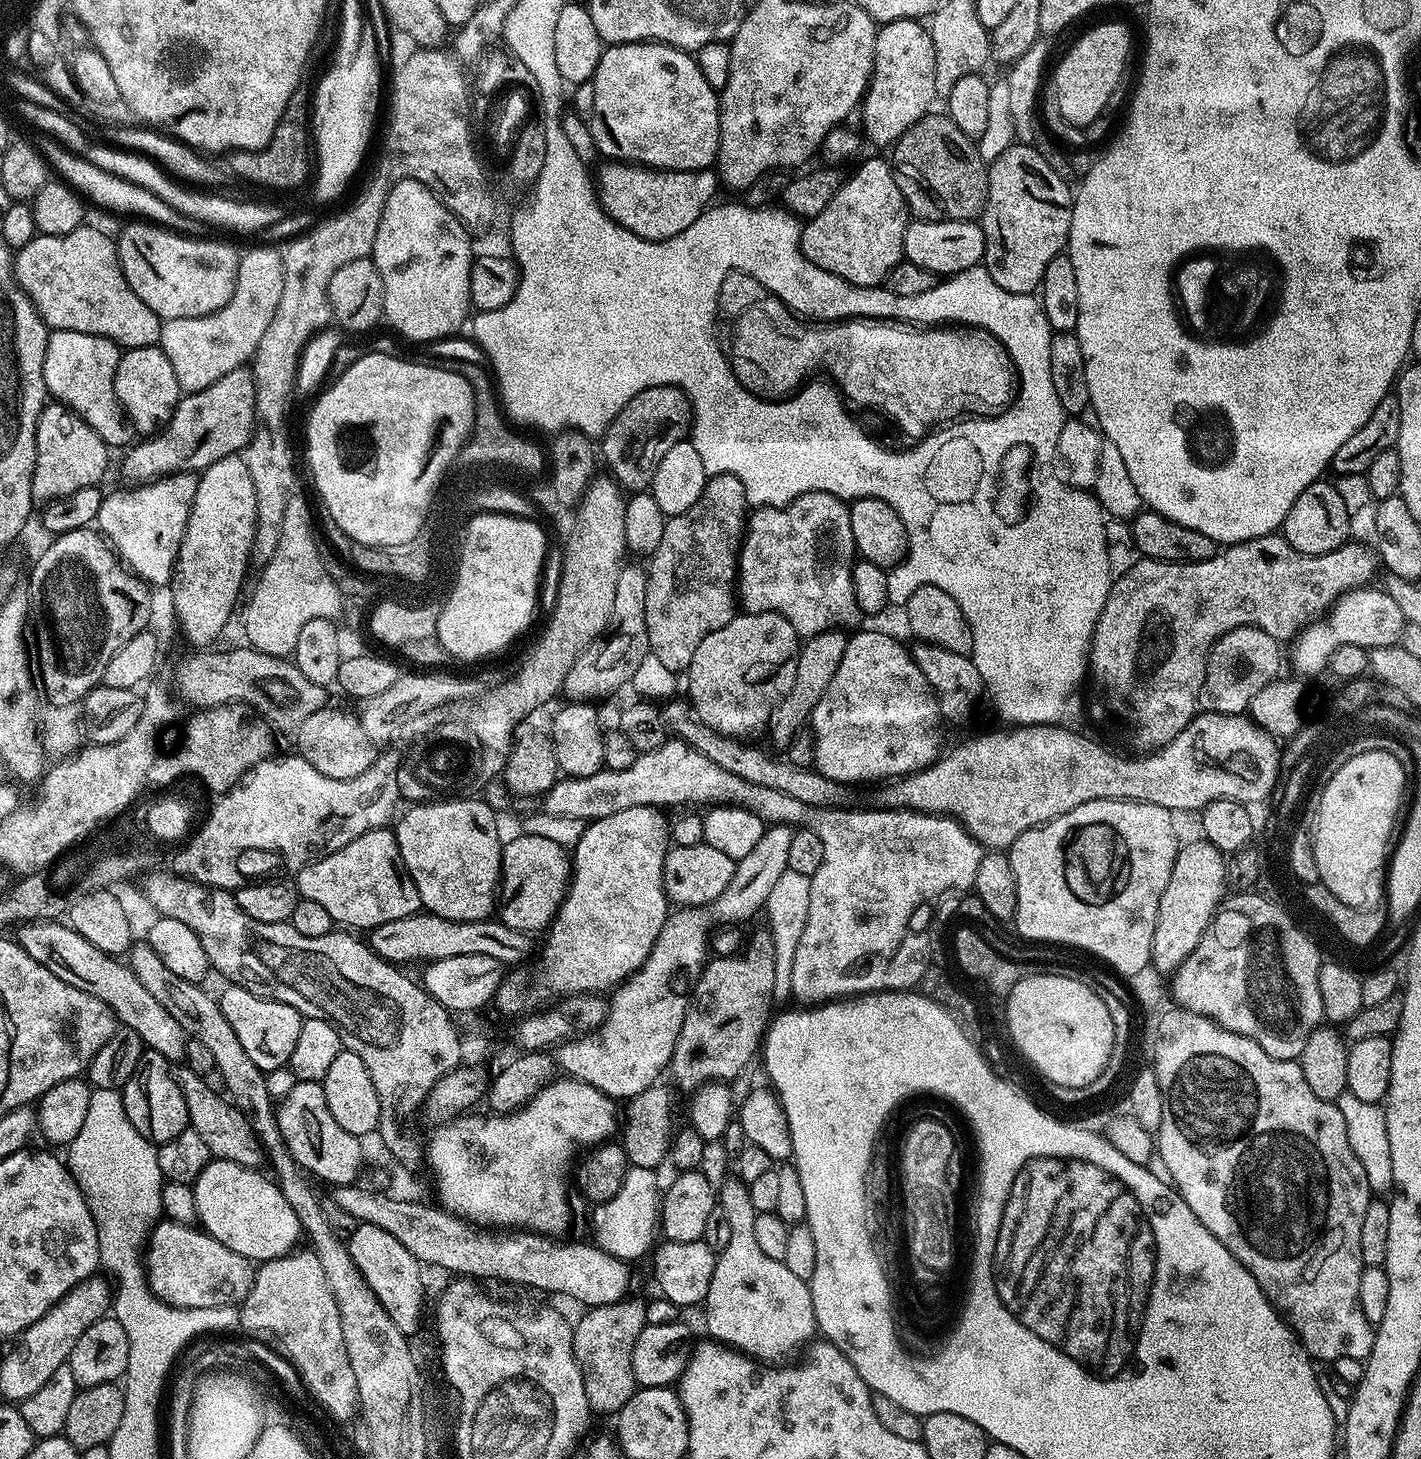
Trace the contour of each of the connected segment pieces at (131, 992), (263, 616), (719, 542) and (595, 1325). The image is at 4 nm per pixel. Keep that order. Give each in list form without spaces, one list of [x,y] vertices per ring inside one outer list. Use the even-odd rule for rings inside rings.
[[[32,922],[20,930],[19,946],[26,950],[26,954],[30,954],[30,958],[49,968],[70,986],[106,1002],[119,1023],[138,1034],[147,1051],[162,1054],[162,1058],[169,1062],[187,1061],[190,1038],[182,1030],[182,1026],[178,1026],[170,1010],[166,1010],[166,1006],[162,1006],[162,1002],[157,1002],[151,996],[150,990],[146,990],[146,986],[138,982],[127,963],[98,950],[94,942],[82,938],[82,934],[78,934],[64,922]]]
[[[289,495],[282,518],[282,532],[276,555],[263,565],[264,573],[248,601],[243,601],[244,636],[249,645],[262,654],[291,657],[298,630],[314,618],[336,620],[340,612],[342,593],[332,581],[325,561],[320,561],[320,548],[316,545],[316,532],[312,529],[312,512],[302,497]]]
[[[729,472],[718,473],[716,484],[724,484],[724,488],[716,488],[716,492],[712,492],[712,488],[706,488],[708,489],[708,496],[712,496],[712,500],[704,500],[704,504],[694,502],[694,506],[690,506],[690,510],[665,519],[664,529],[662,530],[662,542],[658,542],[658,550],[654,550],[654,554],[650,558],[649,564],[652,565],[647,565],[646,568],[648,585],[646,586],[646,598],[644,599],[644,621],[646,622],[648,647],[651,655],[658,662],[662,662],[662,666],[666,666],[666,670],[677,674],[683,673],[690,666],[690,662],[694,658],[694,650],[698,650],[698,642],[702,642],[702,638],[706,638],[706,634],[714,634],[714,630],[722,630],[722,626],[726,626],[726,622],[730,622],[738,612],[738,596],[734,589],[738,584],[738,557],[740,555],[742,537],[746,531],[746,512],[736,508],[736,499],[739,501],[743,497],[744,487],[742,482],[738,482],[738,478]]]
[[[625,1298],[617,1304],[603,1304],[597,1308],[588,1308],[580,1321],[575,1321],[572,1329],[572,1345],[582,1376],[588,1407],[593,1413],[609,1412],[615,1414],[628,1399],[636,1393],[638,1387],[634,1378],[634,1342],[638,1334],[648,1325],[646,1322],[645,1301]]]

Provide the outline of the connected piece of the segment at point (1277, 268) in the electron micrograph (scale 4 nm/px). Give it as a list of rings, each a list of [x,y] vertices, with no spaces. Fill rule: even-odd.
[[[1204,244],[1204,248],[1192,248],[1192,252],[1176,256],[1176,264],[1172,264],[1172,284],[1168,287],[1168,304],[1172,304],[1172,316],[1176,316],[1176,324],[1188,340],[1208,344],[1208,348],[1244,348],[1244,344],[1253,344],[1264,336],[1264,332],[1268,332],[1268,328],[1272,328],[1272,320],[1276,320],[1276,316],[1280,316],[1280,308],[1284,308],[1284,288],[1288,288],[1288,272],[1284,272],[1280,256],[1261,250],[1260,244],[1252,244],[1252,248]],[[1205,256],[1210,258],[1216,273],[1209,277],[1209,285],[1204,292],[1204,307],[1201,308],[1201,312],[1208,317],[1205,325],[1195,330],[1190,322],[1192,314],[1187,310],[1189,304],[1180,291],[1180,275],[1184,268]]]

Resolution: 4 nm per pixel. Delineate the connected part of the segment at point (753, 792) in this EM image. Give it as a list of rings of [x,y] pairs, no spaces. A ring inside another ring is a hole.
[[[679,738],[666,740],[657,750],[639,753],[634,765],[626,770],[610,771],[603,768],[594,775],[557,779],[555,786],[545,793],[544,802],[545,811],[549,814],[580,817],[589,821],[609,817],[610,814],[630,809],[632,806],[650,805],[664,808],[665,805],[676,804],[735,804],[748,808],[769,825],[798,826],[801,825],[798,824],[800,822],[811,823],[814,818],[813,811],[798,801],[798,798],[740,778]]]

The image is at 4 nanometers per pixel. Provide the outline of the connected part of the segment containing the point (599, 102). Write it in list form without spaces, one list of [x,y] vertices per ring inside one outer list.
[[[614,44],[600,54],[596,72],[592,75],[595,115],[600,116],[610,139],[616,143],[623,159],[655,166],[670,172],[703,172],[716,162],[720,141],[720,98],[717,89],[702,78],[695,55],[668,44]]]

